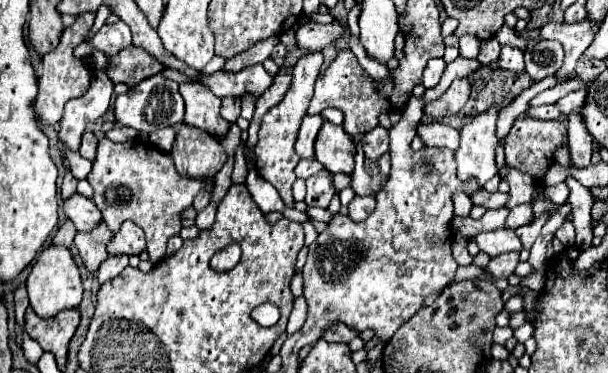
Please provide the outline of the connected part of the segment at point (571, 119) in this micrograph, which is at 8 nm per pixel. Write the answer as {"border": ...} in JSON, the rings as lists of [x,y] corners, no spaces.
{"border":[[[580,112],[568,114],[568,144],[570,144],[570,158],[574,166],[578,168],[588,166],[592,156],[592,134],[584,126]]]}

